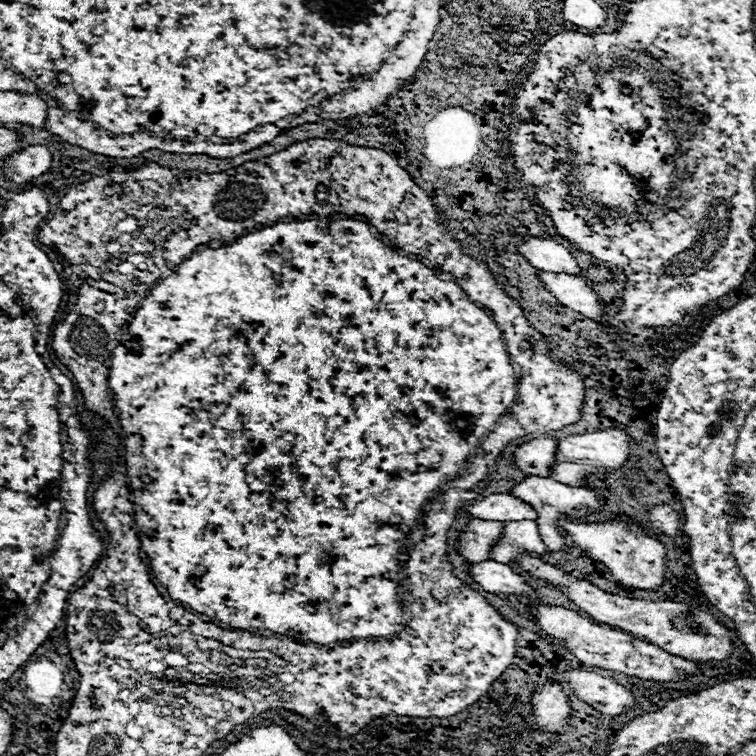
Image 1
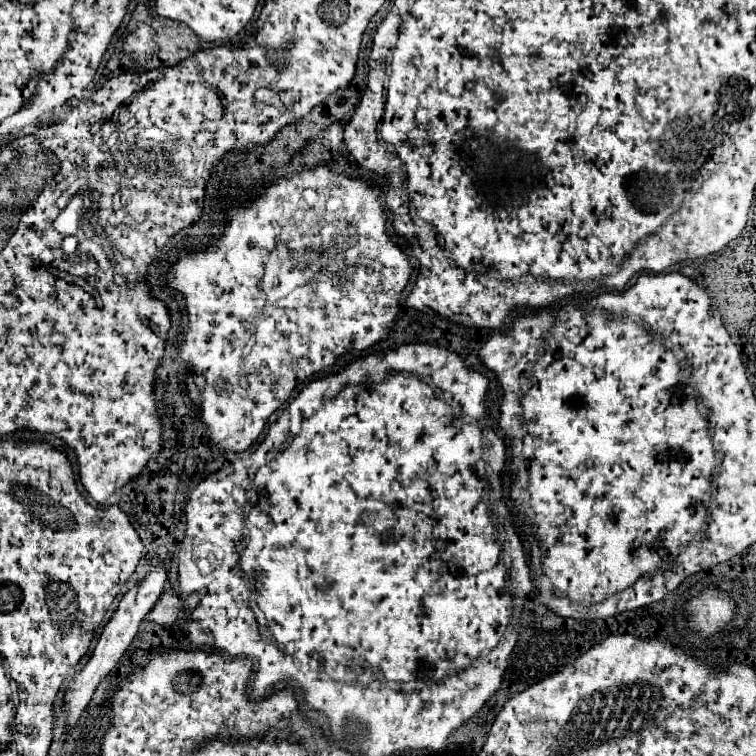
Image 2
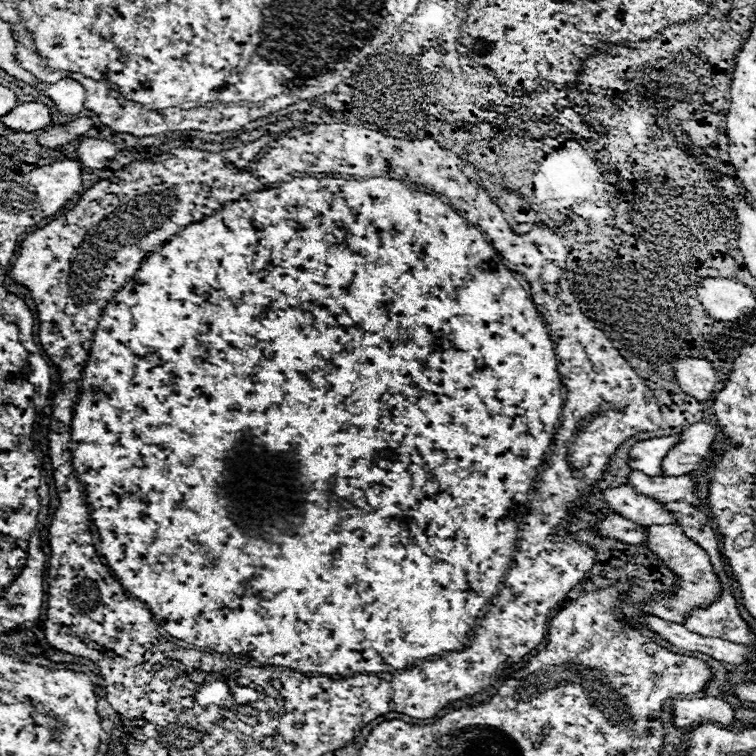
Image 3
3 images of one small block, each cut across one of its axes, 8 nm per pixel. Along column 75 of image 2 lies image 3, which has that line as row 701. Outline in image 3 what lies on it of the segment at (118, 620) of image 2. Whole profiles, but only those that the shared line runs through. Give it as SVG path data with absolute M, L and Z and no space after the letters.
M692 698L674 702L674 724L680 728L716 722L724 726L742 726L736 720L736 708L720 698Z

